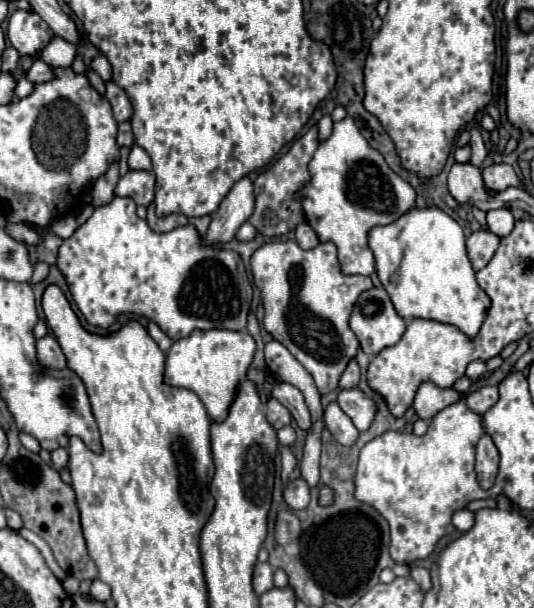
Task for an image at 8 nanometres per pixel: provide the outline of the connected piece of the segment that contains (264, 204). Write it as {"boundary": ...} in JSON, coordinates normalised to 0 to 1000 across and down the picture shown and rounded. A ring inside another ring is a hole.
{"boundary":[[[581,209],[566,225],[558,225],[551,232],[551,238],[539,245],[539,252],[532,252],[513,271],[506,271],[502,278],[494,278],[491,285],[483,285],[483,291],[476,294],[476,321],[479,321],[479,344],[476,354],[468,357],[468,367],[476,367],[476,373],[502,390],[513,387],[536,387],[539,380],[554,377],[558,367],[569,363],[566,354],[566,337],[551,327],[551,317],[573,301],[573,294],[581,291],[577,285],[577,268],[588,255],[588,248],[596,245],[596,209]]]}

